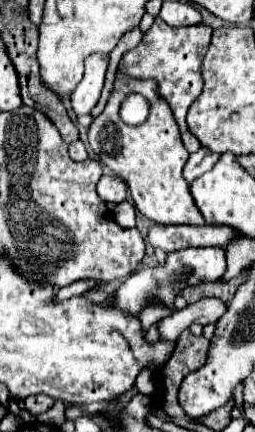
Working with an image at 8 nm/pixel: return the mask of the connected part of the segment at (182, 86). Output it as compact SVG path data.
M160 17L154 19L148 33L144 33L144 39L130 51L122 55L122 61L118 63L118 71L134 77L134 79L154 79L158 83L160 95L168 101L168 105L174 111L174 119L180 127L184 147L194 153L200 149L200 141L188 131L186 127L186 113L188 107L194 103L194 97L202 93L202 75L200 65L202 57L210 45L212 29L204 23L190 25L190 27L168 27Z

